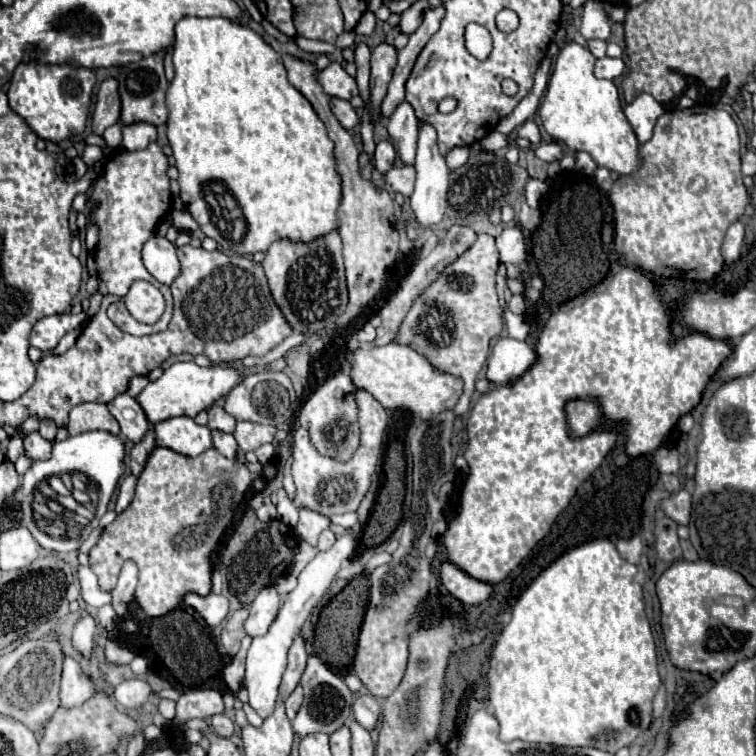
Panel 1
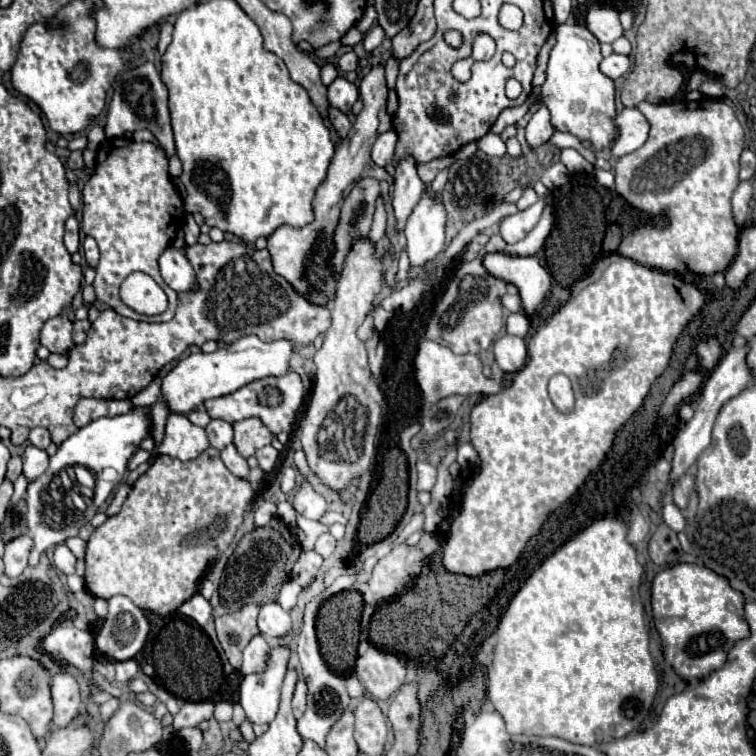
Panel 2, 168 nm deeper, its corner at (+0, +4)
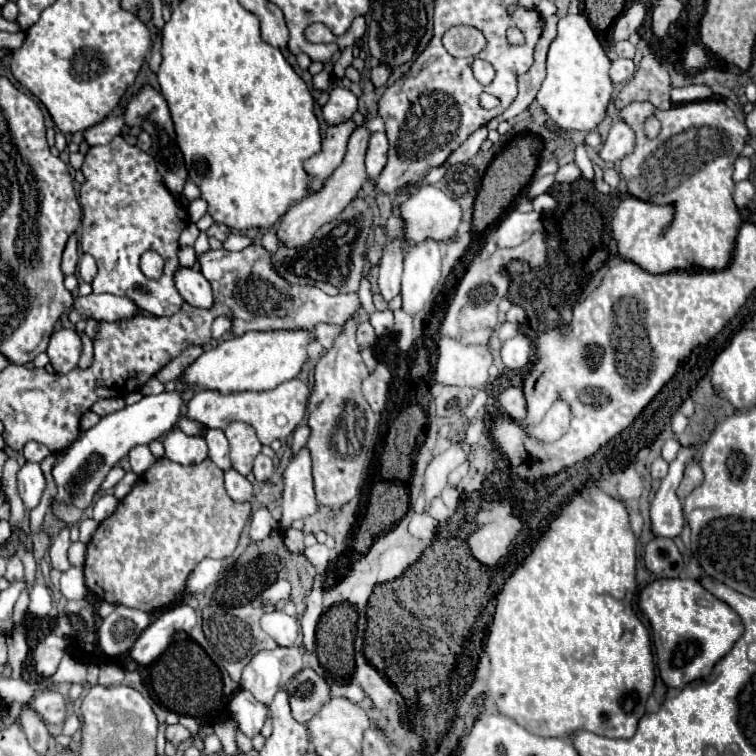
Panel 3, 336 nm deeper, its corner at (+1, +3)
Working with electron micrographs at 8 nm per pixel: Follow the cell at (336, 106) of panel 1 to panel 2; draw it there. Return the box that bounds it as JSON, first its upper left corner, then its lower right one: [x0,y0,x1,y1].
[330,109,352,137]

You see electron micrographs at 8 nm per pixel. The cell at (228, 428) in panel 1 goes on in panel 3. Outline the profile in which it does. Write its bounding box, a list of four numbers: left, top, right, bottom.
[205,430,231,470]

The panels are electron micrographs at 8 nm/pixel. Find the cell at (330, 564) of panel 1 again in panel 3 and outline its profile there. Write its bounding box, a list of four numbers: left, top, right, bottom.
[229,690,267,738]

